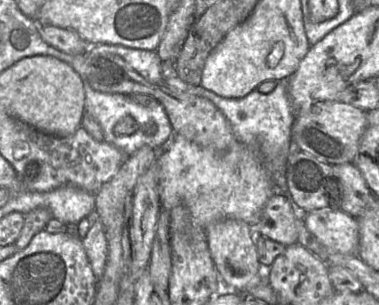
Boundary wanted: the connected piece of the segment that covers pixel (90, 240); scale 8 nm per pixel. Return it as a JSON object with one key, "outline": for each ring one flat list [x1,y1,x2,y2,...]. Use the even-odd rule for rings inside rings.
{"outline":[[94,210,88,216,91,227,83,239,83,246,97,280,101,279,107,261,107,242,100,218]]}

